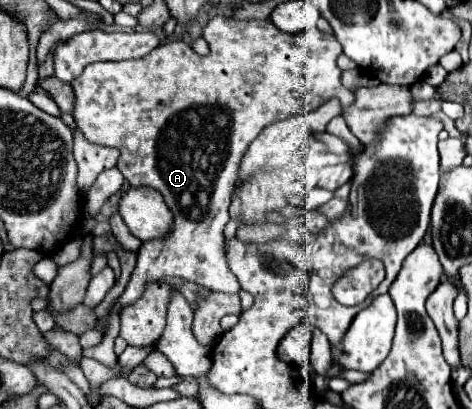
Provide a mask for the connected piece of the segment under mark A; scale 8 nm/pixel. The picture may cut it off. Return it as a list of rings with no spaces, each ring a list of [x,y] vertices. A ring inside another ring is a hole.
[[[214,17],[204,27],[202,37],[210,45],[210,53],[206,57],[196,55],[182,41],[172,41],[162,43],[142,59],[88,65],[82,75],[70,83],[76,95],[72,115],[84,137],[90,143],[120,149],[122,155],[118,159],[118,169],[128,183],[132,187],[146,185],[160,191],[174,215],[174,225],[164,237],[146,241],[138,249],[136,269],[132,271],[126,291],[116,301],[114,309],[134,303],[142,295],[146,283],[160,281],[162,277],[180,277],[210,291],[238,293],[238,279],[226,265],[222,231],[230,219],[230,199],[236,189],[240,161],[250,141],[254,141],[254,137],[258,137],[270,121],[298,113],[298,109],[316,109],[330,97],[338,97],[344,107],[354,101],[354,95],[340,85],[342,71],[334,59],[338,59],[342,47],[334,35],[318,29],[290,35],[278,31],[272,21]]]

